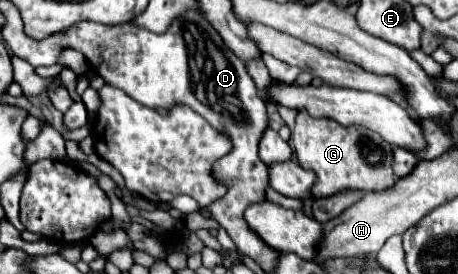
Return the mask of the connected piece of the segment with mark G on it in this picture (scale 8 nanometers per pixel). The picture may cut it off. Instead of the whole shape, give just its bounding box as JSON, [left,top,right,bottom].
[291,113,397,197]

